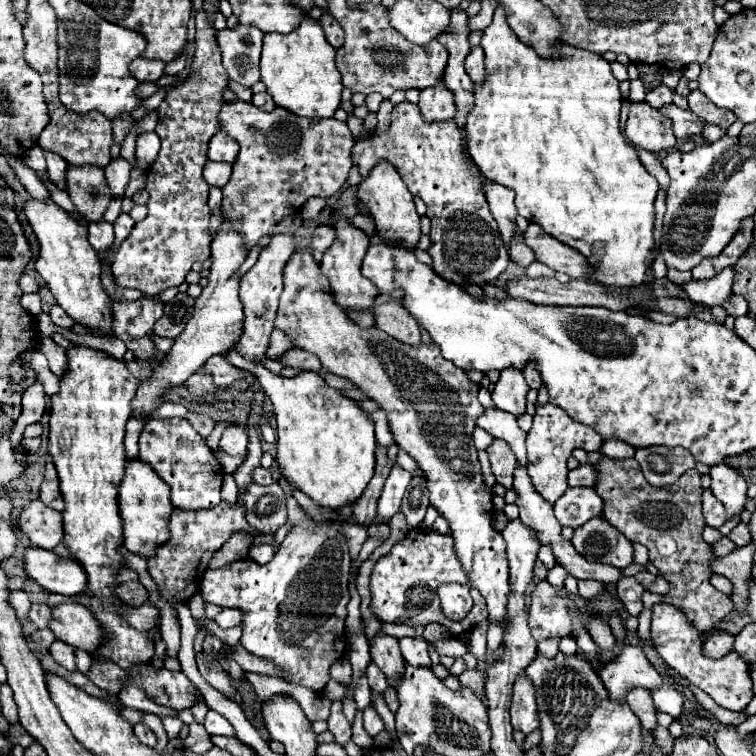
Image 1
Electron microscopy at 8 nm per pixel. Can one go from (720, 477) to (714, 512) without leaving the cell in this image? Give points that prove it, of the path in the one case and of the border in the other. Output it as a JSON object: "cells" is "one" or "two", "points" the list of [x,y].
{"cells":"two","points":[[710,487],[712,495],[715,495],[715,498],[719,500],[720,503],[723,503],[728,519]]}

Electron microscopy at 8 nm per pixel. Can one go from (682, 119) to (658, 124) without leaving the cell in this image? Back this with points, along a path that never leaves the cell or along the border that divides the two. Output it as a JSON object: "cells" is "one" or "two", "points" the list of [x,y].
{"cells":"two","points":[[660,109],[660,111],[666,117],[668,117],[668,119],[671,119],[673,121],[674,133],[678,139]]}

